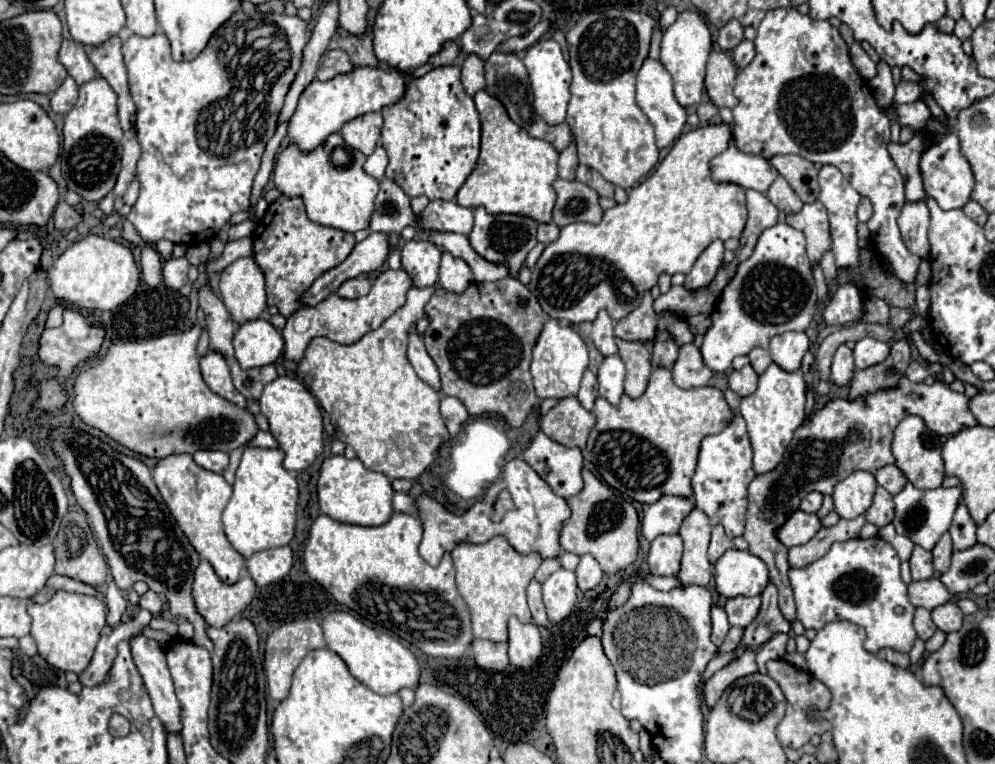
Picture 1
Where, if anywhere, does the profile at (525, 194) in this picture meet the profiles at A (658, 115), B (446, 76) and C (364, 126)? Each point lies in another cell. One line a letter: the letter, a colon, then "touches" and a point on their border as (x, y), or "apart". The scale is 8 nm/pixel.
A: apart
B: touches (479, 147)
C: apart

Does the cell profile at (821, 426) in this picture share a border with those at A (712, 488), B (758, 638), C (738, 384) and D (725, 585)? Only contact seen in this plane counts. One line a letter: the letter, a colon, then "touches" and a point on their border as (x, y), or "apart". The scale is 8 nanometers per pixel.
A: touches (747, 504)
B: touches (777, 602)
C: apart
D: touches (762, 561)

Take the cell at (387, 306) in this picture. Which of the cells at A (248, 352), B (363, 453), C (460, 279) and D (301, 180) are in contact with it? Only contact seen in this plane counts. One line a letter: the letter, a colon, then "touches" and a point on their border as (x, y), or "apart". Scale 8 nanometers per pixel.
A: touches (284, 342)
B: touches (361, 337)
C: apart
D: apart

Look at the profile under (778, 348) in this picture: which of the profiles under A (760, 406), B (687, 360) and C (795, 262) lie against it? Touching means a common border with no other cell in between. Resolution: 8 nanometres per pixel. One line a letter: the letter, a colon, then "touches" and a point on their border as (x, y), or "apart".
A: touches (784, 369)
B: apart
C: touches (782, 333)

